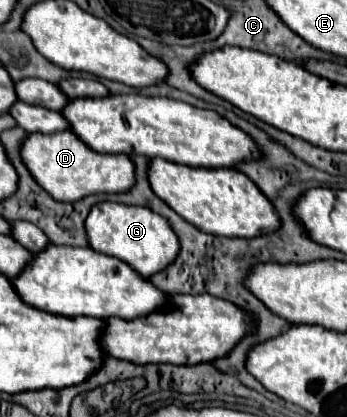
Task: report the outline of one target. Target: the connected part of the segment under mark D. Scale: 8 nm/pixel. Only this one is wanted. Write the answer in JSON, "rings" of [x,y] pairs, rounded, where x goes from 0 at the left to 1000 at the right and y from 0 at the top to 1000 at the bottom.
{"rings":[[[205,314],[176,319],[89,319],[61,343],[55,372],[66,396],[89,410],[95,429],[153,472],[182,487],[210,487],[268,463],[354,463],[383,448],[389,415],[366,372],[274,367],[239,348]]]}

